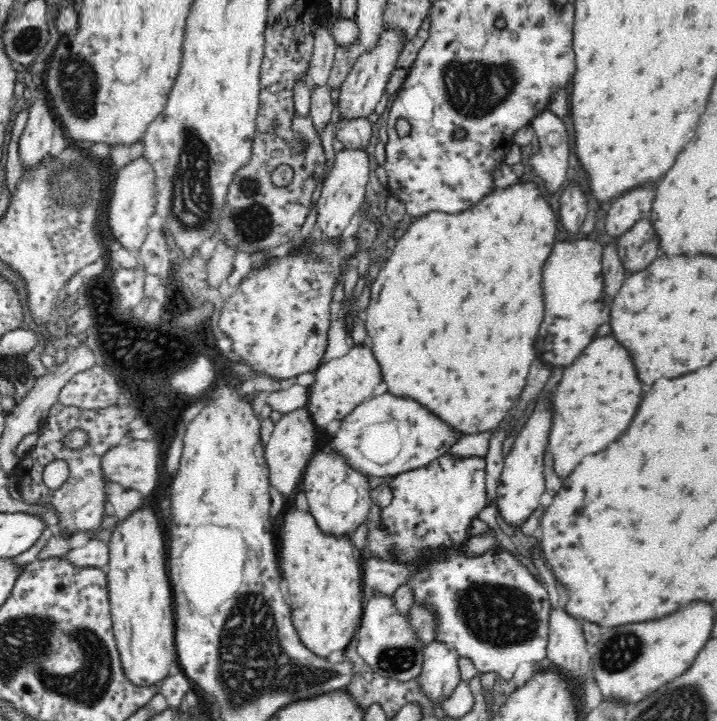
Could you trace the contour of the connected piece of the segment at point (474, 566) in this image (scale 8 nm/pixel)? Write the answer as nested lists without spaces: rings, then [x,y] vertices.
[[[444,454],[438,457],[433,463],[427,464],[426,466],[421,466],[420,468],[415,468],[414,470],[400,473],[393,477],[392,481],[392,491],[393,500],[386,506],[381,508],[380,512],[380,522],[381,525],[369,524],[368,531],[368,550],[370,550],[371,556],[377,556],[382,560],[388,560],[396,564],[415,564],[417,569],[411,574],[411,577],[407,580],[407,584],[411,586],[411,591],[413,592],[413,602],[415,604],[423,604],[423,606],[429,606],[434,615],[436,615],[436,629],[438,629],[438,634],[436,634],[436,641],[444,642],[448,647],[456,649],[458,656],[462,658],[468,658],[472,660],[472,664],[478,670],[480,675],[487,673],[496,673],[498,677],[504,679],[505,681],[510,681],[513,678],[516,668],[522,664],[522,662],[530,662],[535,668],[538,666],[540,660],[546,658],[546,644],[548,643],[548,627],[549,627],[549,617],[551,616],[552,601],[550,599],[549,593],[546,590],[544,584],[539,583],[537,577],[532,575],[528,569],[520,563],[514,557],[514,554],[506,551],[499,546],[492,546],[486,552],[481,555],[466,555],[464,553],[464,548],[468,544],[473,536],[470,533],[471,522],[474,518],[477,518],[478,512],[487,506],[487,492],[485,487],[485,457],[482,456],[468,456],[468,458],[454,458],[451,454]]]

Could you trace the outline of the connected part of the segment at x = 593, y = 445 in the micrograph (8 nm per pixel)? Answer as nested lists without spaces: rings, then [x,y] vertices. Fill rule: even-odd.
[[[596,338],[588,348],[570,364],[552,394],[552,430],[548,452],[554,460],[555,473],[566,478],[582,460],[582,454],[596,454],[604,450],[632,422],[636,408],[642,400],[642,384],[636,376],[628,352],[612,338]]]

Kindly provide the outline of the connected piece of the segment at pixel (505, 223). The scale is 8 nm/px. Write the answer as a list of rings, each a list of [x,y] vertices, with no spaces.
[[[516,184],[506,190],[494,190],[492,194],[482,200],[472,210],[464,210],[460,214],[444,214],[444,212],[430,212],[424,218],[417,217],[414,226],[406,230],[406,234],[398,240],[396,250],[392,252],[392,258],[388,260],[386,268],[380,272],[372,286],[370,294],[370,304],[366,308],[365,328],[368,338],[372,342],[374,356],[382,368],[382,378],[388,386],[388,392],[394,396],[406,396],[412,394],[416,402],[420,402],[424,408],[428,408],[432,414],[442,418],[446,424],[450,424],[456,432],[464,435],[471,435],[480,432],[488,432],[495,429],[512,408],[516,396],[522,392],[526,378],[528,378],[528,368],[536,356],[534,344],[536,344],[536,334],[542,324],[544,316],[544,304],[542,304],[542,266],[550,254],[550,248],[556,238],[556,226],[558,218],[552,212],[550,204],[546,198],[540,194],[536,184]]]

